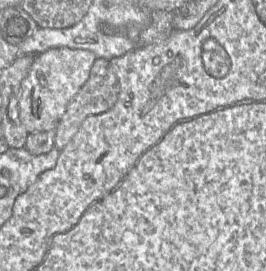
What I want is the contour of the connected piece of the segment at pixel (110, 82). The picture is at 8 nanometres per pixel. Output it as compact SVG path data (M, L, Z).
M96 58L89 78L55 126L54 148L62 150L79 130L82 122L90 115L101 114L111 109L119 94L119 82L109 60Z

